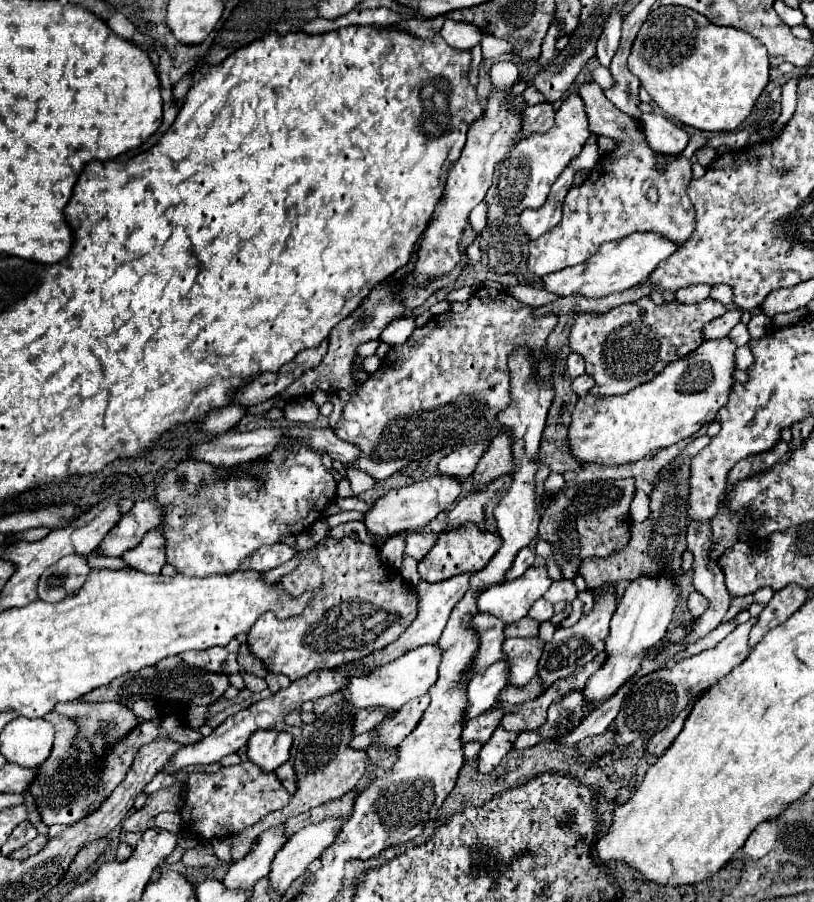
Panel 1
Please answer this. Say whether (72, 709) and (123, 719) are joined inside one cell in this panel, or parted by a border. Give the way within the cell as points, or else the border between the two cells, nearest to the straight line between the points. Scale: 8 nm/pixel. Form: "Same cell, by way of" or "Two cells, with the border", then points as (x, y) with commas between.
Same cell, by way of (98, 707)

